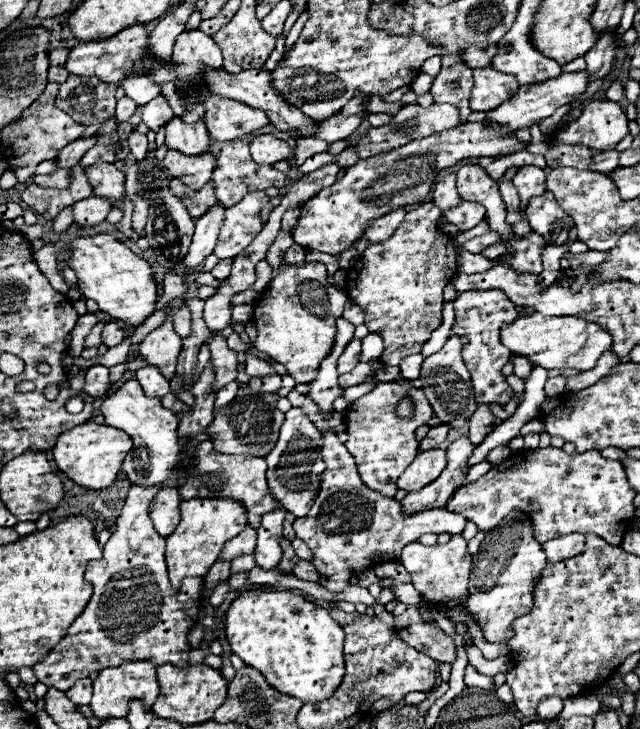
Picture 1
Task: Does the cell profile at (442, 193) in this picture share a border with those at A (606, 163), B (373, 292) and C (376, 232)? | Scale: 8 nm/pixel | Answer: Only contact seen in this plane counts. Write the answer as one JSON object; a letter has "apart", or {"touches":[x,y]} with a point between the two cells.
{"A":"apart","B":{"touches":[435,204]},"C":"apart"}

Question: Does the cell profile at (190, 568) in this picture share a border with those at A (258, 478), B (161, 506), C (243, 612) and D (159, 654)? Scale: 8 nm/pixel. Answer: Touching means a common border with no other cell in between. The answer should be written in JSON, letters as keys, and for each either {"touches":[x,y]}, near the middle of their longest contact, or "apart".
{"A":{"touches":[221,497]},"B":{"touches":[179,519]},"C":"apart","D":{"touches":[167,567]}}

